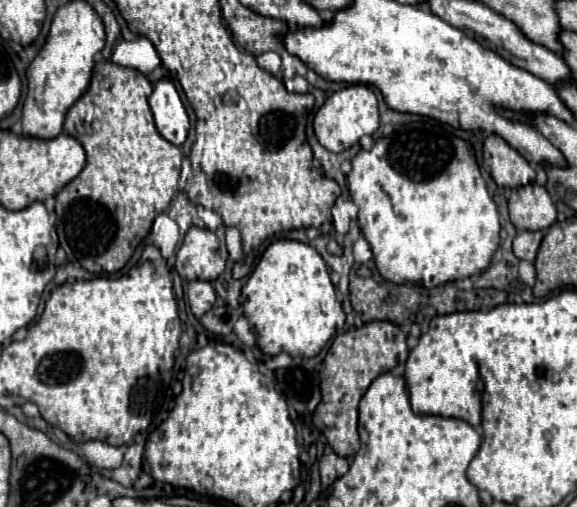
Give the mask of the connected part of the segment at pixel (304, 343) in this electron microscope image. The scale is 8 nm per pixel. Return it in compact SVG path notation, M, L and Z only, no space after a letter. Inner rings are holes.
M278 239L268 245L250 279L242 287L242 307L252 331L256 333L258 347L266 355L288 353L292 357L314 357L338 333L340 321L344 327L344 309L336 299L336 289L330 281L330 273L322 255L314 247L294 239Z

